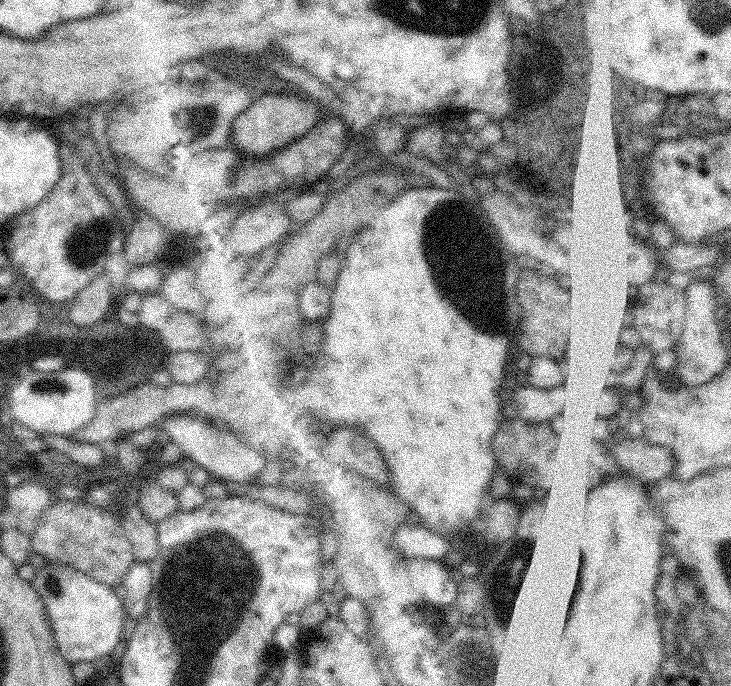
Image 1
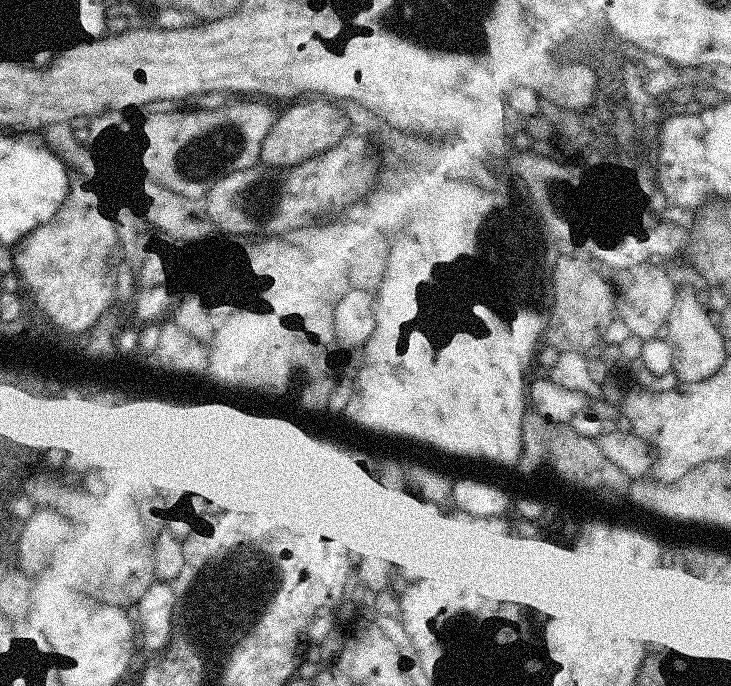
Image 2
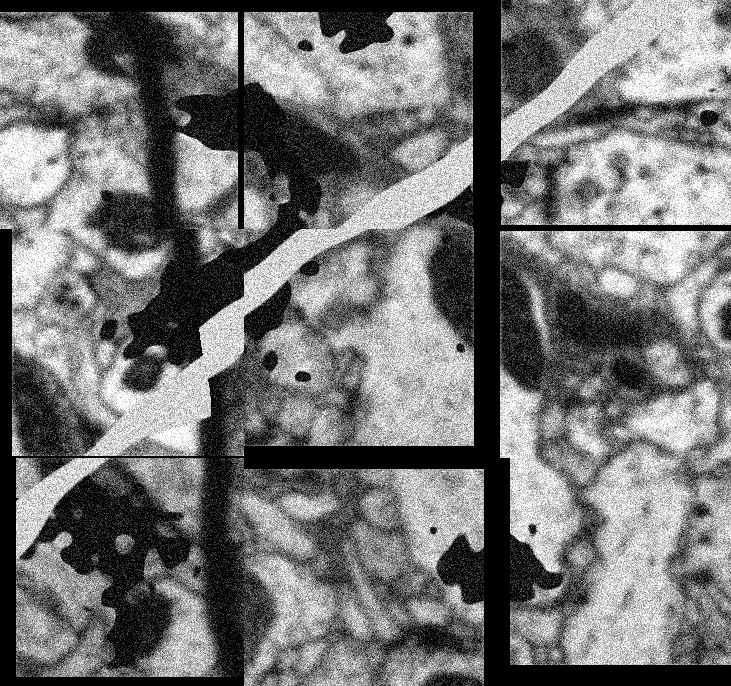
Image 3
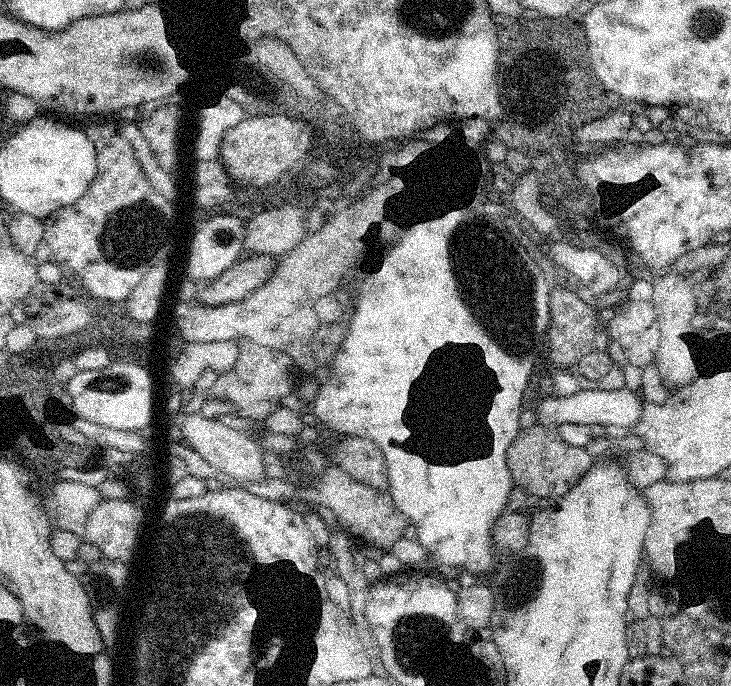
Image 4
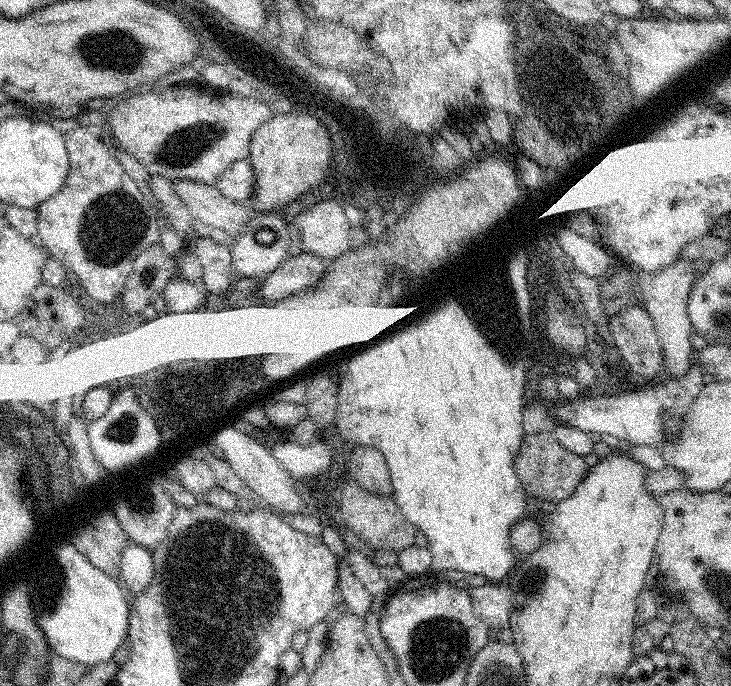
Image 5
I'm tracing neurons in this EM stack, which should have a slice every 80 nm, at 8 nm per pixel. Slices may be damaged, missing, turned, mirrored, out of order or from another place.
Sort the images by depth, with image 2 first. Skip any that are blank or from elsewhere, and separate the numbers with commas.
2, 1, 4, 5, 3

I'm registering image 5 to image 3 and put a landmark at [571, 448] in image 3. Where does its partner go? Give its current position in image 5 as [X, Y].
[555, 442]

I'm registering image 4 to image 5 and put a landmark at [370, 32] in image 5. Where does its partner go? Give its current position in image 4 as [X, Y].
[350, 54]

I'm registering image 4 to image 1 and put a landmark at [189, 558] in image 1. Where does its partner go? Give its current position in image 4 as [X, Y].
[172, 546]

